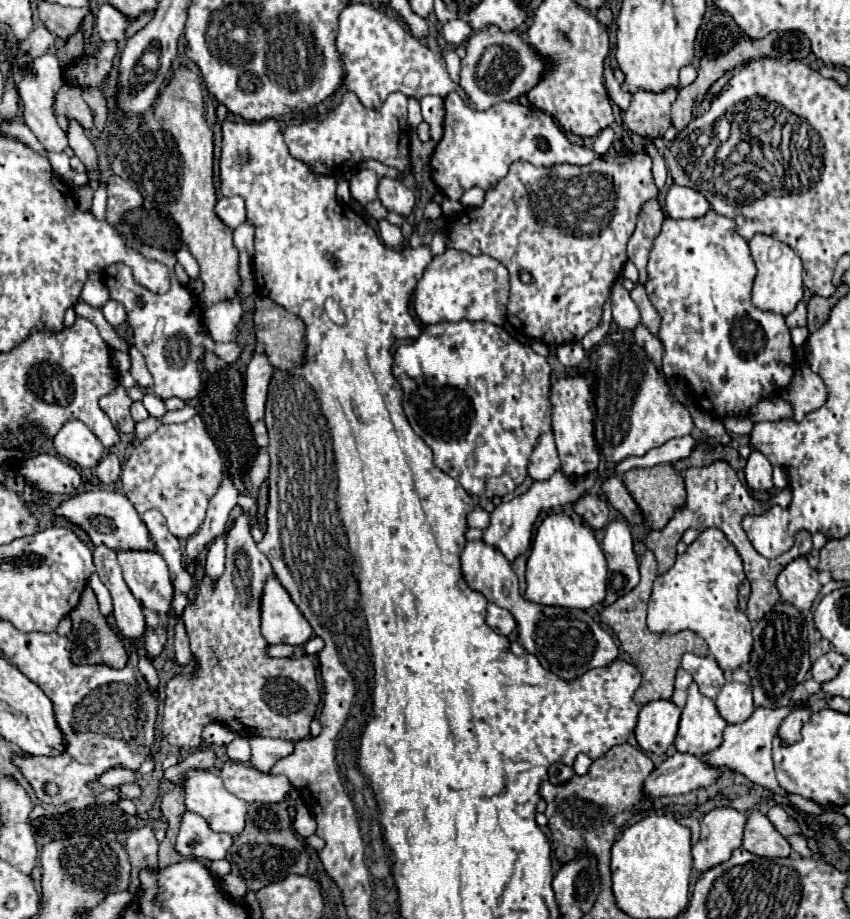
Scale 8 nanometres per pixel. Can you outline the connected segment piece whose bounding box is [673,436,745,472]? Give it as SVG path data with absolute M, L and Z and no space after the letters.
M703 436L699 440L699 444L695 446L695 450L691 452L691 456L685 458L685 460L675 462L673 468L677 472L683 472L687 468L703 468L703 466L709 466L715 460L727 462L733 470L743 470L745 468L745 458L741 458L735 448L725 446L725 444L719 444L717 440L713 440L709 436Z

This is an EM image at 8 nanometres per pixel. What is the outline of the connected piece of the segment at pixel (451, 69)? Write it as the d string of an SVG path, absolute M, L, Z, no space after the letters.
M451 50L451 52L445 54L445 60L447 60L447 72L449 72L451 80L457 82L459 80L459 70L461 70L461 58L457 56L457 52Z

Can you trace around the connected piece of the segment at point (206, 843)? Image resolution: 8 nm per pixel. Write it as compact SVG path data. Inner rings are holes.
M189 810L183 812L181 828L175 844L175 850L181 856L223 860L231 844L233 844L233 836L213 832L209 822L201 814L195 814Z

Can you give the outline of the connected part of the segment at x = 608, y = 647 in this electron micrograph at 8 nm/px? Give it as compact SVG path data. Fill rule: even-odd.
M467 542L461 554L461 574L471 590L481 592L489 602L509 610L517 622L519 642L525 652L537 656L543 668L557 674L563 680L575 680L585 672L607 666L617 660L619 648L611 634L605 632L587 612L575 612L575 608L543 608L531 604L519 594L517 576L507 558L495 548L479 542Z

